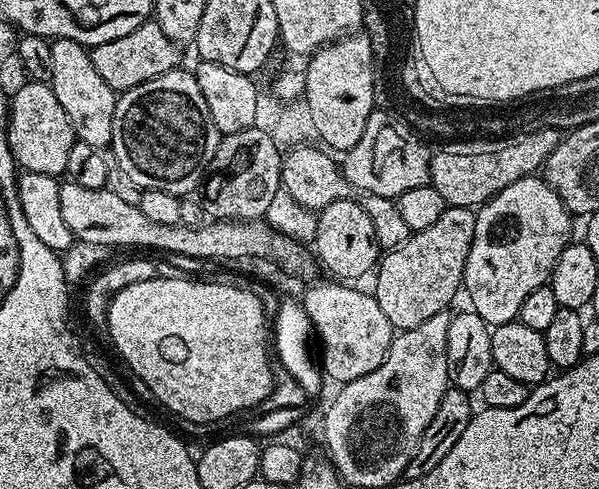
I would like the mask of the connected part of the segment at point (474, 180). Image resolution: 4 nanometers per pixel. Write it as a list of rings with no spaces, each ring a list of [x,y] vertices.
[[[534,128],[505,135],[493,143],[497,143],[493,148],[480,148],[477,152],[433,151],[428,178],[432,188],[442,194],[445,205],[475,209],[506,190],[510,182],[539,173],[560,139],[561,133],[555,128]]]

